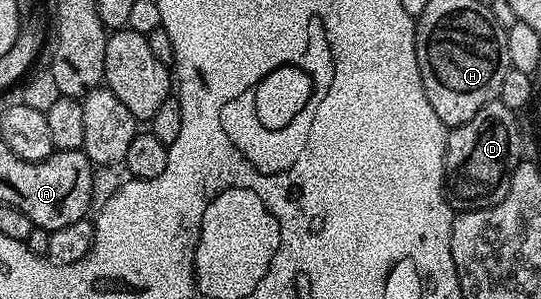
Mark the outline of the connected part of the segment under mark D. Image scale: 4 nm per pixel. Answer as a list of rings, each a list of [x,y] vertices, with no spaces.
[[[492,101],[472,120],[453,127],[446,136],[446,176],[444,179],[448,198],[462,210],[492,208],[508,196],[512,172],[523,161],[522,134],[518,131],[515,111],[504,108],[500,101]]]

